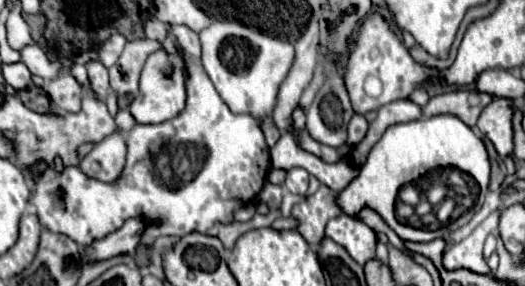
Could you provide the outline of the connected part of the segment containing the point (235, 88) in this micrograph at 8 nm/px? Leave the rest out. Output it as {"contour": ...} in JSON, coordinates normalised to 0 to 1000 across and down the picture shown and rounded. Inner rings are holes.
{"contour":[[[406,73],[390,108],[379,115],[379,129],[383,129],[383,157],[387,157],[383,213],[387,213],[387,234],[398,262],[398,276],[406,283],[417,339],[432,360],[432,374],[444,395],[470,395],[470,402],[493,409],[507,500],[512,514],[520,514],[528,500],[528,486],[535,479],[535,465],[520,444],[516,388],[524,374],[528,311],[554,234],[558,157],[550,143],[482,108],[467,87],[459,87],[455,73]],[[436,150],[440,157],[459,150],[459,157],[467,157],[467,178],[448,178],[444,206],[425,213],[425,171]]]}

